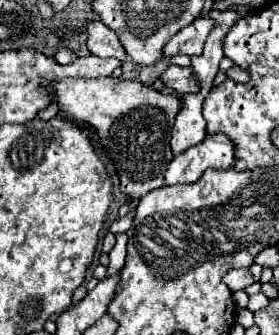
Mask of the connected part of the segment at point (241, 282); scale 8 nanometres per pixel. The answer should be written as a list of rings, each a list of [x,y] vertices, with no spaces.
[[[242,267],[242,269],[230,269],[226,271],[224,275],[224,283],[232,289],[232,291],[238,291],[238,289],[246,289],[248,285],[252,285],[252,273],[248,267]]]

